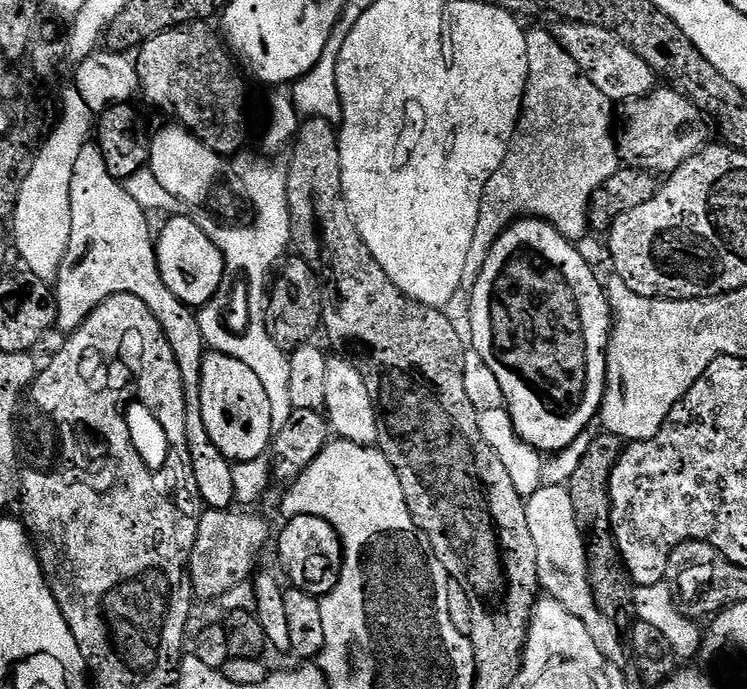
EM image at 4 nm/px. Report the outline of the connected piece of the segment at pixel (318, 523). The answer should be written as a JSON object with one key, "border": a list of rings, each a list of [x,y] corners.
{"border":[[[298,516],[289,519],[280,532],[280,564],[288,571],[291,587],[322,598],[334,590],[340,577],[341,542],[335,530],[322,518]]]}

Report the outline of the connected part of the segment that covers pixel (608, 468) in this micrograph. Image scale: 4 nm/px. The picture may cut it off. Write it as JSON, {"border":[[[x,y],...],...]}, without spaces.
{"border":[[[599,435],[588,440],[586,454],[582,454],[582,462],[578,462],[578,470],[574,470],[566,487],[570,494],[570,502],[574,506],[574,518],[578,522],[578,530],[584,539],[584,549],[588,555],[588,581],[592,587],[594,602],[603,616],[610,618],[617,629],[624,630],[634,620],[635,587],[612,533],[610,474],[618,458],[623,454],[626,444],[618,436]]]}

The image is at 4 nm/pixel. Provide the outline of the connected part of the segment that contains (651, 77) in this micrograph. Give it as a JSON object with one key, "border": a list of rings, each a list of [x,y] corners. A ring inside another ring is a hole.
{"border":[[[565,20],[557,25],[557,28],[554,28],[554,35],[562,50],[570,54],[570,58],[584,76],[590,78],[590,82],[594,82],[594,86],[607,100],[613,102],[637,100],[639,96],[644,96],[657,87],[658,77],[651,66],[642,58],[638,58],[638,54],[634,54],[634,50],[630,50],[630,46],[623,44],[610,30],[579,24],[573,20]]]}

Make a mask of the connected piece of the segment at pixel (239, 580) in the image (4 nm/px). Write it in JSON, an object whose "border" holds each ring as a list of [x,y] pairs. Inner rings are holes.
{"border":[[[208,508],[204,513],[199,513],[198,534],[188,563],[192,595],[197,601],[218,602],[222,594],[245,583],[257,571],[256,559],[268,544],[268,524],[262,517],[251,516],[248,512],[251,511]]]}

